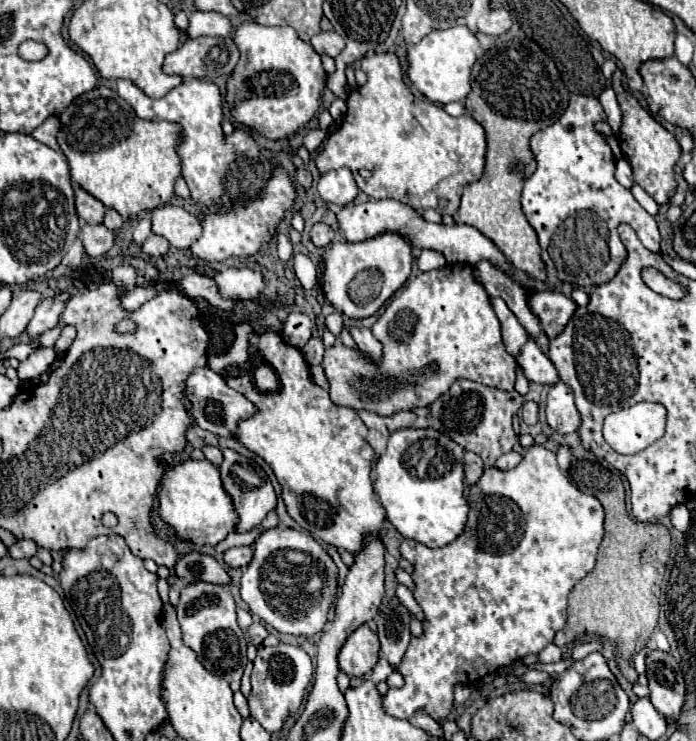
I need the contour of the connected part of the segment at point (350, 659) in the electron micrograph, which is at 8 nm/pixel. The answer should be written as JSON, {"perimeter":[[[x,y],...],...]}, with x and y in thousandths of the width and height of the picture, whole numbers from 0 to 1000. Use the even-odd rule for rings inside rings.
{"perimeter":[[[526,843],[514,846],[489,876],[489,903],[503,914],[523,914],[543,895],[546,865]]]}

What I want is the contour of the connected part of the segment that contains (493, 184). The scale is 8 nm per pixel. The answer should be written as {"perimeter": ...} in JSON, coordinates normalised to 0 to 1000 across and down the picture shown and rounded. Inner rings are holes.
{"perimeter":[[[739,50],[733,55],[721,55],[710,63],[704,63],[701,69],[695,69],[678,93],[678,126],[670,134],[670,150],[698,174],[701,206],[698,206],[695,236],[690,244],[670,250],[661,282],[652,287],[652,298],[684,306],[693,317],[698,317],[721,339],[721,344],[730,350],[730,355],[736,355],[736,360],[753,366],[767,379],[784,377],[784,360],[782,352],[776,350],[776,331],[773,331],[770,312],[756,298],[756,293],[747,282],[750,250],[753,250],[756,239],[761,239],[764,231],[770,231],[770,215],[767,215],[759,193],[770,177],[776,177],[805,161],[805,155],[816,144],[816,134],[819,134],[816,120],[810,117],[810,109],[805,107],[805,99],[802,99],[796,82],[779,69],[779,63],[767,53]]]}

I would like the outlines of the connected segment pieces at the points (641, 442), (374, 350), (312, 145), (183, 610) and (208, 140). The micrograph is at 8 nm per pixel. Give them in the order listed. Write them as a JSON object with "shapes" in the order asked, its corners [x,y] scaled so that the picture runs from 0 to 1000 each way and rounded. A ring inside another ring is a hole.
{"shapes":[[[[914,544],[868,565],[871,598],[894,611],[908,614],[954,587],[957,555],[951,544]]],[[[500,441],[500,447],[509,455],[511,466],[523,476],[529,476],[534,487],[543,487],[549,482],[549,466],[537,457],[537,452],[532,449],[532,444],[526,444],[526,441]]],[[[440,174],[434,196],[437,196],[443,204],[454,204],[454,201],[466,193],[466,188],[468,188],[468,177],[463,177],[463,174]]],[[[287,784],[261,795],[253,825],[256,825],[256,838],[261,846],[264,870],[284,884],[287,895],[299,906],[325,916],[333,933],[345,933],[345,916],[348,916],[351,900],[356,897],[356,887],[353,887],[353,860],[339,841],[336,819],[339,816],[333,803],[319,789]]],[[[170,107],[170,128],[184,136],[195,155],[204,161],[221,161],[221,163],[253,163],[261,169],[264,185],[256,196],[256,209],[261,215],[261,239],[270,247],[270,255],[276,260],[276,269],[287,274],[290,279],[307,279],[319,271],[319,263],[325,258],[325,236],[328,225],[345,215],[371,220],[374,217],[374,198],[365,190],[362,179],[345,169],[339,169],[336,179],[325,182],[319,177],[319,123],[310,112],[293,109],[293,107],[267,107],[261,115],[250,117],[241,128],[230,134],[216,134],[195,112],[187,107]]]]}

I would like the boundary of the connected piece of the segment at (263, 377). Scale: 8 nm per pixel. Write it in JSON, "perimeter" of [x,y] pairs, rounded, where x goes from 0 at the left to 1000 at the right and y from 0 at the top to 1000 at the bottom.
{"perimeter":[[[371,490],[365,495],[365,522],[379,530],[399,525],[399,509],[385,490]]]}

